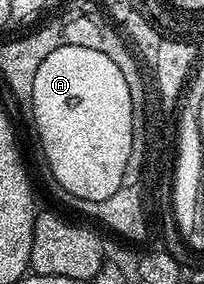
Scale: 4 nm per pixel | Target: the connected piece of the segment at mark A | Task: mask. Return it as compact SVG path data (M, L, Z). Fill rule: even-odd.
M78 45L54 49L54 53L50 53L42 65L38 65L38 73L34 73L30 114L40 134L43 162L67 192L86 201L106 201L106 197L122 190L122 173L130 160L134 130L132 110L134 104L126 77L122 77L122 69L118 69L111 55L103 49L86 49Z

